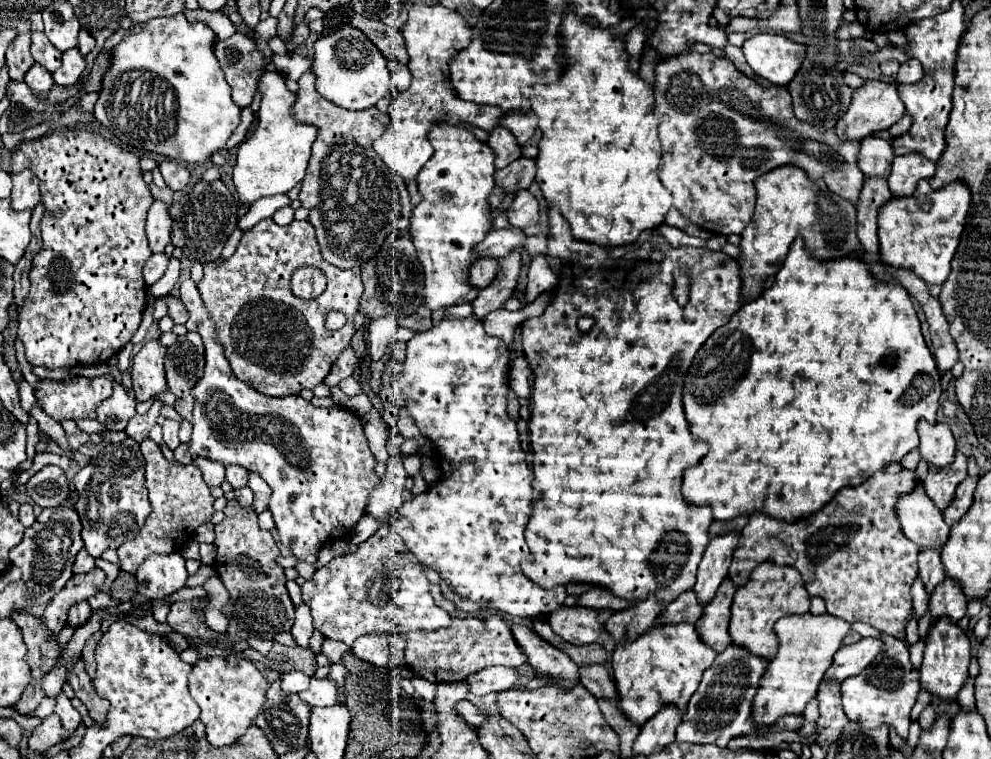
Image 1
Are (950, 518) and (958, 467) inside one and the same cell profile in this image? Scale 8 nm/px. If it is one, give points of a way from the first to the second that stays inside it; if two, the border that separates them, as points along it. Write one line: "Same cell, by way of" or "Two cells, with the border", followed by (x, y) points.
Two cells, with the border (943, 512), (945, 512), (945, 509), (947, 509), (947, 507), (949, 507), (949, 505), (953, 502), (953, 499), (955, 499), (957, 487), (968, 477)

